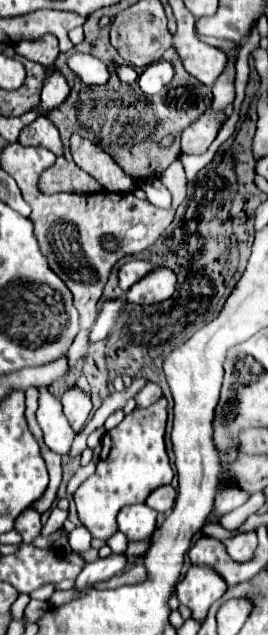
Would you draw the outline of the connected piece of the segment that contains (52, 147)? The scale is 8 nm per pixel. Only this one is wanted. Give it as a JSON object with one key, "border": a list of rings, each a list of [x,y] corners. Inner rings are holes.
{"border":[[[37,117],[37,121],[23,127],[23,131],[19,133],[19,143],[21,145],[41,145],[49,149],[51,153],[55,153],[57,157],[63,151],[59,131],[47,117]]]}

